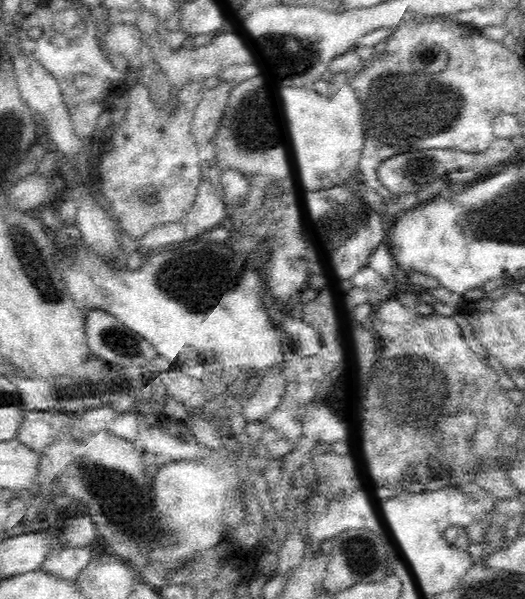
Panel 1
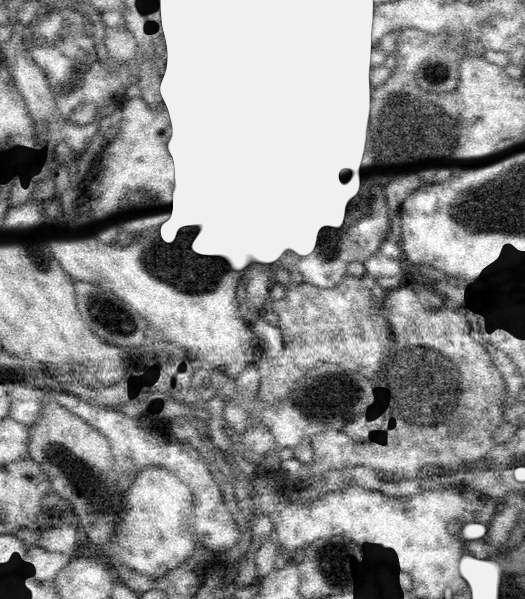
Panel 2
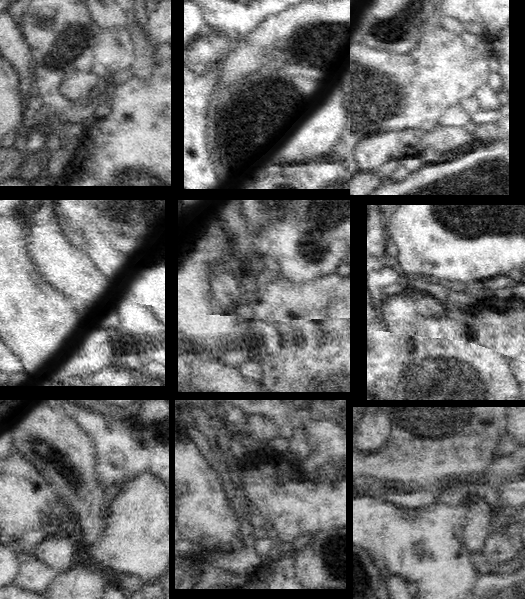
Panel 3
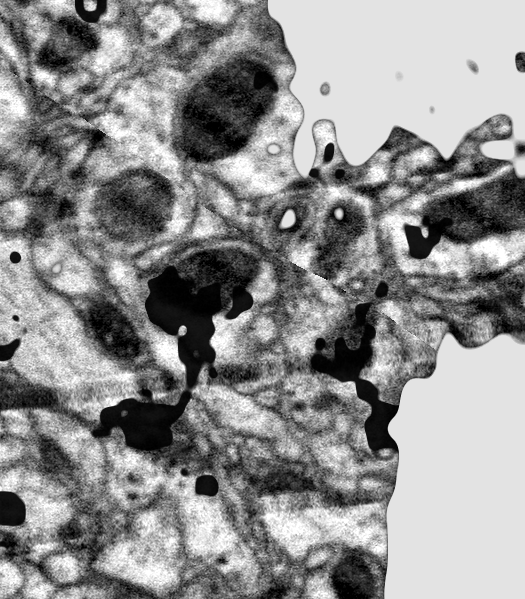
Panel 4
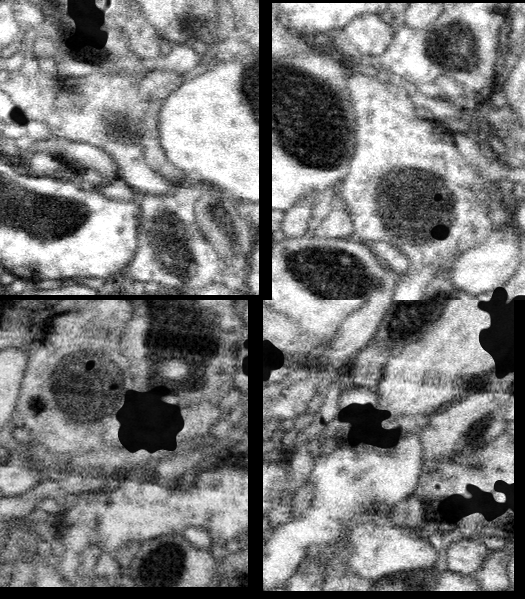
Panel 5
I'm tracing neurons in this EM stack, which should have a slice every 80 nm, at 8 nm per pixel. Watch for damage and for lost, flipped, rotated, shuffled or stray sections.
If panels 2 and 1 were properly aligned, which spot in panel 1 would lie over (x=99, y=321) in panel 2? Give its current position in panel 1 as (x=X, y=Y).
(x=105, y=345)

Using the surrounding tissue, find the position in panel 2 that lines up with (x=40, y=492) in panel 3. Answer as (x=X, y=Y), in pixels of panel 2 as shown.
(x=42, y=485)

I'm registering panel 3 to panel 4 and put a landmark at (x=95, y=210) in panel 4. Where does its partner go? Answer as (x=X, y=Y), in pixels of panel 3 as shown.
(x=82, y=204)

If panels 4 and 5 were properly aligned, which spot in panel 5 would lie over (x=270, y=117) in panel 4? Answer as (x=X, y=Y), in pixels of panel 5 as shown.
(x=241, y=118)

